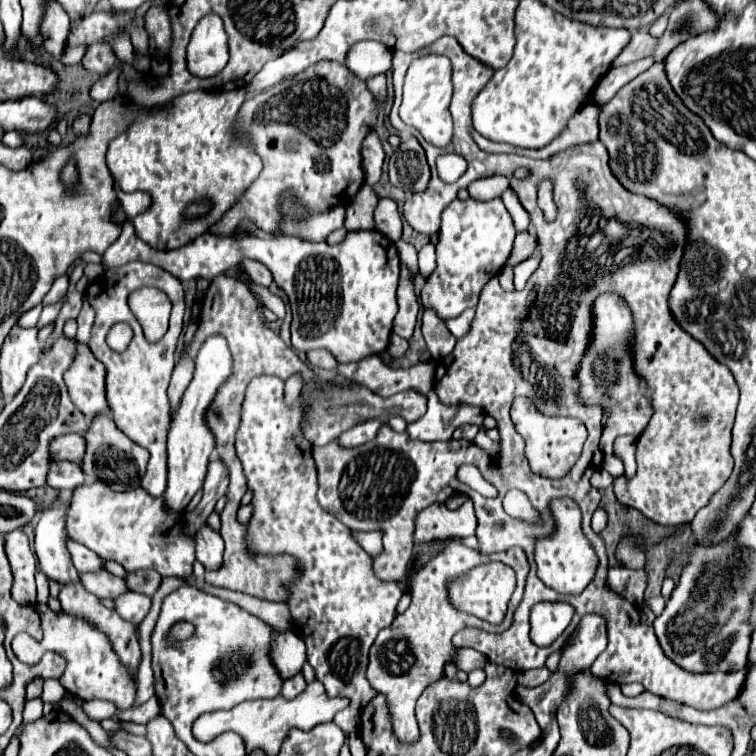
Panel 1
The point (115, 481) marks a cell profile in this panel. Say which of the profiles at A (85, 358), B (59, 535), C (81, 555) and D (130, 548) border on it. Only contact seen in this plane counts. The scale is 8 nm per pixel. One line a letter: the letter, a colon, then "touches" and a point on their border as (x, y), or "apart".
A: touches (98, 413)
B: apart
C: apart
D: touches (110, 486)

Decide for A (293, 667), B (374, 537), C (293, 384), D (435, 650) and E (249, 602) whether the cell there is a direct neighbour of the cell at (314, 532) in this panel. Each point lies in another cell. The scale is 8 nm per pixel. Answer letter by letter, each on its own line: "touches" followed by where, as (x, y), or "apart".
A: touches (302, 640)
B: touches (360, 545)
C: touches (283, 397)
D: touches (368, 655)
E: touches (289, 613)

